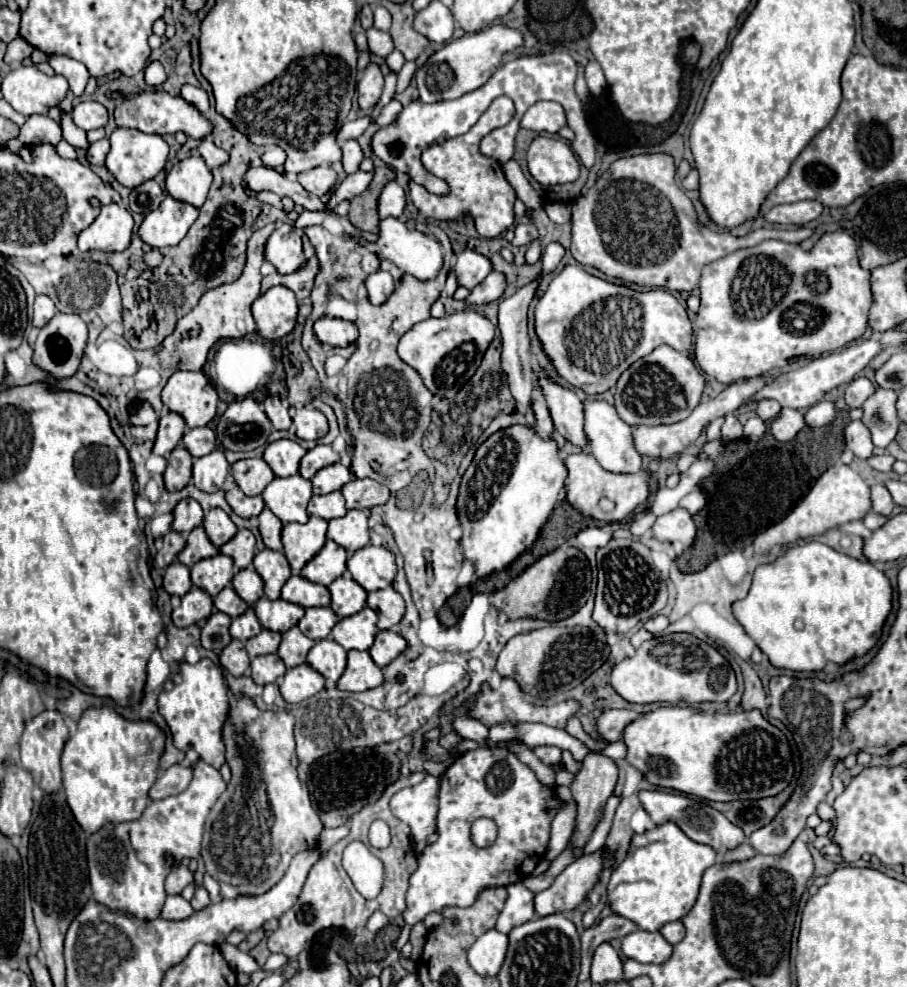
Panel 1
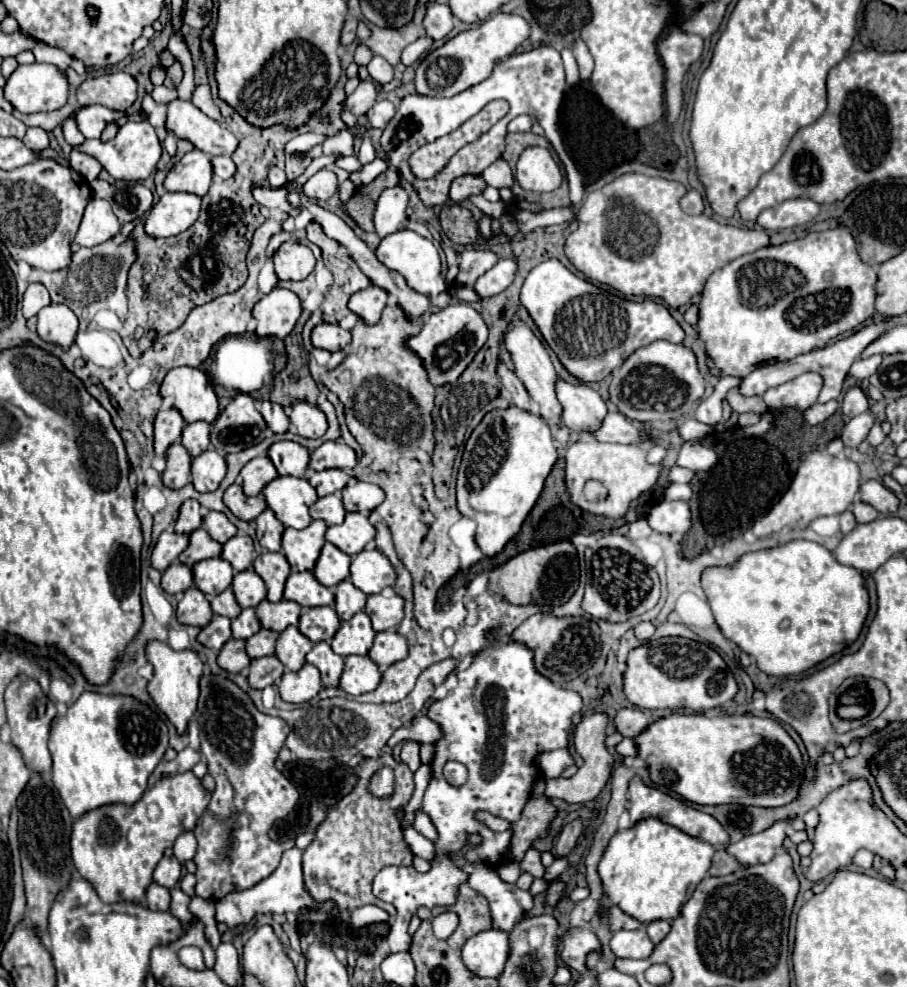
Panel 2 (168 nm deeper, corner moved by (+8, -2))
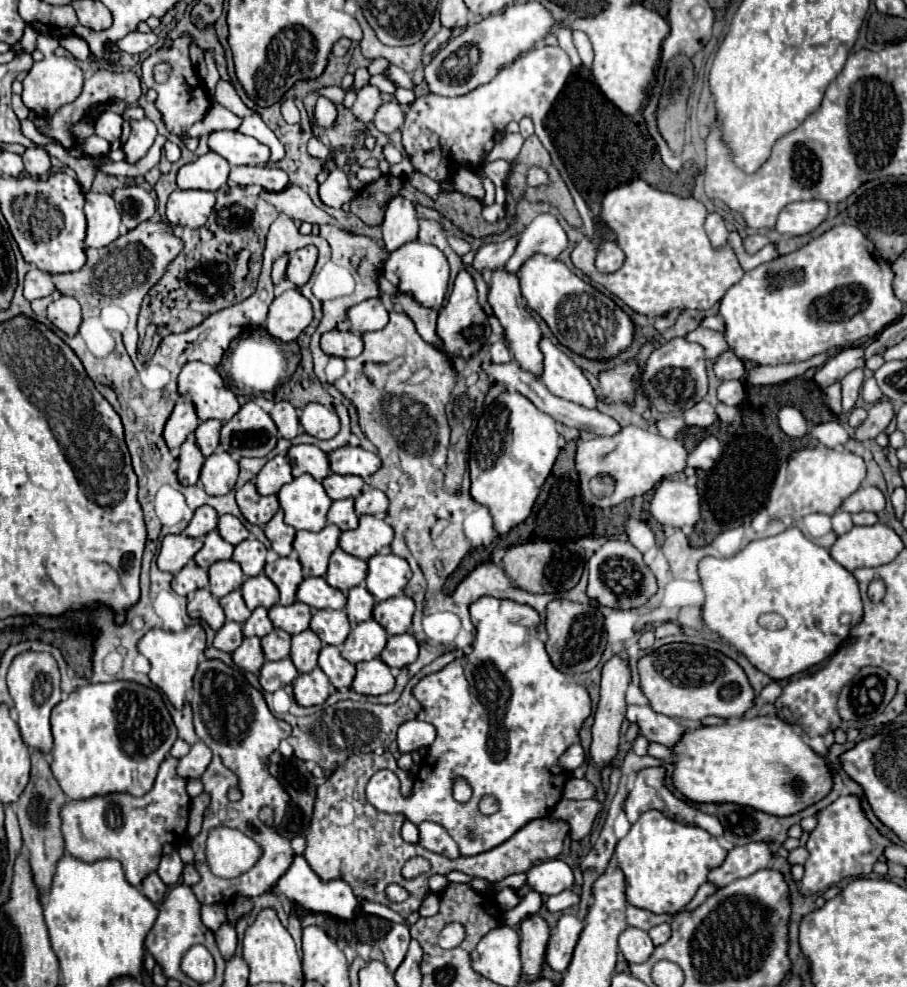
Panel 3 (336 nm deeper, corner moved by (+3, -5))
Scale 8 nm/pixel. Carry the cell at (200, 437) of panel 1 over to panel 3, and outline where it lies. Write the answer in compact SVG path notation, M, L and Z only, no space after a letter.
M205 420L197 426L195 430L195 438L197 438L197 444L201 448L201 452L205 456L213 454L219 446L219 430L221 430L221 422L217 420Z

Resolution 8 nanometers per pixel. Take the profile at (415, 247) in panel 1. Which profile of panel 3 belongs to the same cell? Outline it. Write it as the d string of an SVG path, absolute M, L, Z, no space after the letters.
M415 240L415 242L409 242L409 244L405 244L399 250L389 254L389 258L385 262L385 278L393 286L397 286L397 290L401 294L409 294L419 306L439 310L443 304L443 298L447 294L449 264L437 246L423 244L423 242Z

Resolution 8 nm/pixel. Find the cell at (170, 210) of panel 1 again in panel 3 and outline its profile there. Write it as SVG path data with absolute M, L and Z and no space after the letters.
M175 190L167 202L167 220L173 226L201 228L215 206L215 194L205 190Z

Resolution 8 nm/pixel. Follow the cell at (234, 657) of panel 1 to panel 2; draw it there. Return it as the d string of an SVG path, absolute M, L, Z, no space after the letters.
M230 639L218 653L218 665L228 673L242 673L250 665L250 657L244 651L244 641Z

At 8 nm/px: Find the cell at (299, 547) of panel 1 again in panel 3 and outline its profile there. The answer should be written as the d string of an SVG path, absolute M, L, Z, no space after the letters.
M327 524L321 532L299 530L295 536L295 550L299 554L305 576L325 576L333 550L339 546L341 530Z

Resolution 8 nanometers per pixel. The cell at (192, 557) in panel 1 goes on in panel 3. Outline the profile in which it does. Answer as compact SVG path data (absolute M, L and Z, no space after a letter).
M213 530L213 532L209 532L209 534L205 536L203 548L195 554L195 562L197 562L201 568L207 570L211 564L215 564L215 562L219 562L219 560L231 560L233 548L235 548L233 544L225 542L225 540L221 538L221 534L219 534L217 530Z

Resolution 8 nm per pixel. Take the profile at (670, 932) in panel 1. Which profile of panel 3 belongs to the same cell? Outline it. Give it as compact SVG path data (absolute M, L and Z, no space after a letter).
M659 924L659 926L653 926L649 930L649 936L651 936L651 940L653 940L655 946L667 942L669 940L669 934L671 934L671 926L669 924Z

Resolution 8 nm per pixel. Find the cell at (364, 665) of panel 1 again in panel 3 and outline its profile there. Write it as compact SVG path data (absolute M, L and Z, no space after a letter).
M375 658L369 662L357 664L357 676L353 680L353 690L359 694L387 694L395 688L395 676L391 674L391 668Z

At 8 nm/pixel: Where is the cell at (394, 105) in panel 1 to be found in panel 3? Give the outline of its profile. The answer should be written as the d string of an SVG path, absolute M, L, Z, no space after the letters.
M389 102L389 104L383 104L377 114L375 114L375 120L373 124L377 126L379 132L383 134L391 134L395 130L399 130L403 126L403 110L397 102Z

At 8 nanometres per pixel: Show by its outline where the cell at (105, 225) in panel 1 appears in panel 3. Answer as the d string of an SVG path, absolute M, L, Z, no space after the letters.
M87 192L85 216L87 216L87 238L85 238L87 246L103 248L119 238L121 216L115 206L115 200L109 194Z

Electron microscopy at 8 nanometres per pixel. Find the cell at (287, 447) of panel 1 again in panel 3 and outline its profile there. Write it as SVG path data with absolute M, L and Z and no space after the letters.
M299 444L293 446L289 450L289 458L291 458L291 466L293 466L293 476L301 476L301 474L311 474L315 480L323 480L329 476L331 468L329 468L329 458L327 454L313 446L313 444Z

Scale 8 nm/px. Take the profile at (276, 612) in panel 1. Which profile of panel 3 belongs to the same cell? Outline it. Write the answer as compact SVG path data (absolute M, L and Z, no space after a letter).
M293 602L291 606L275 604L273 608L269 608L269 618L277 628L289 634L299 634L309 628L311 608L303 602Z

